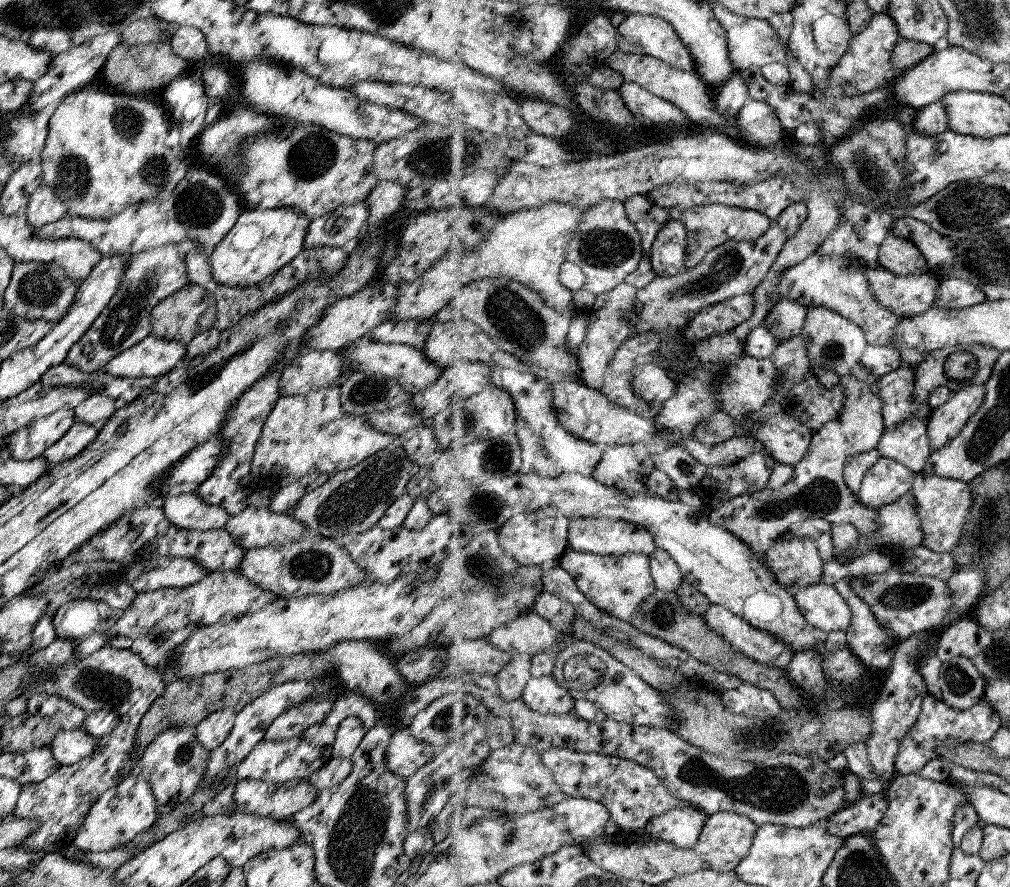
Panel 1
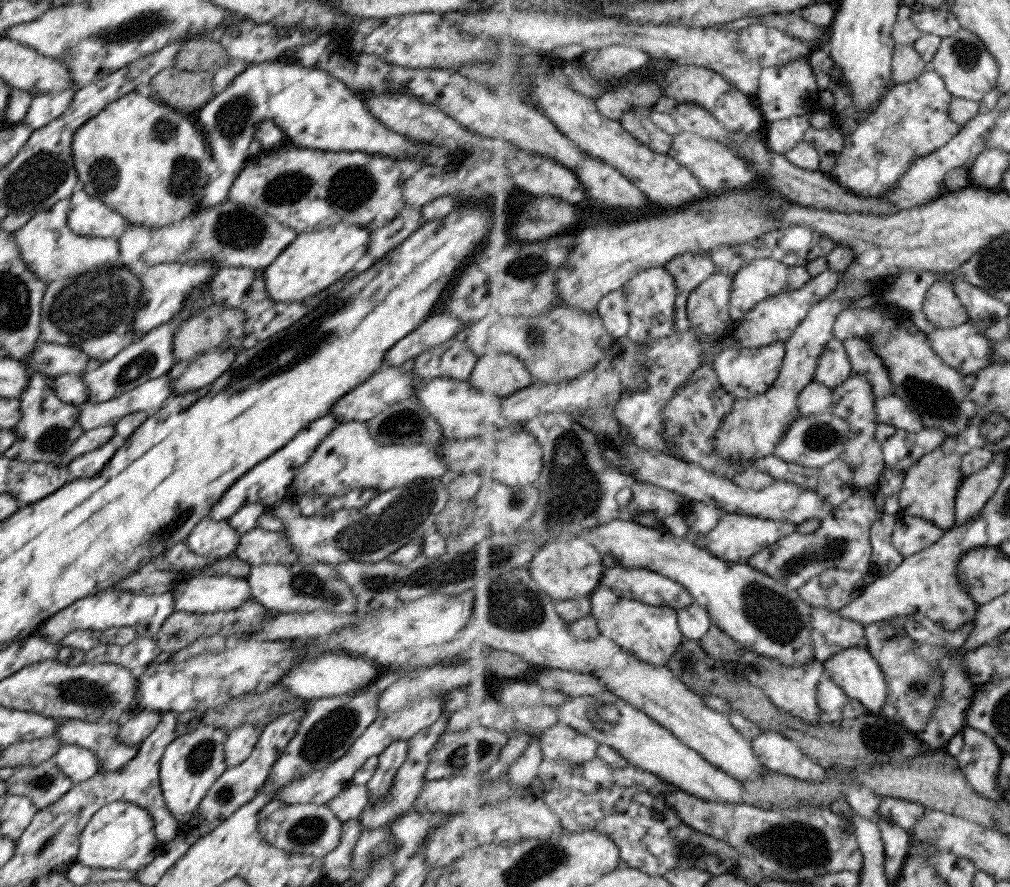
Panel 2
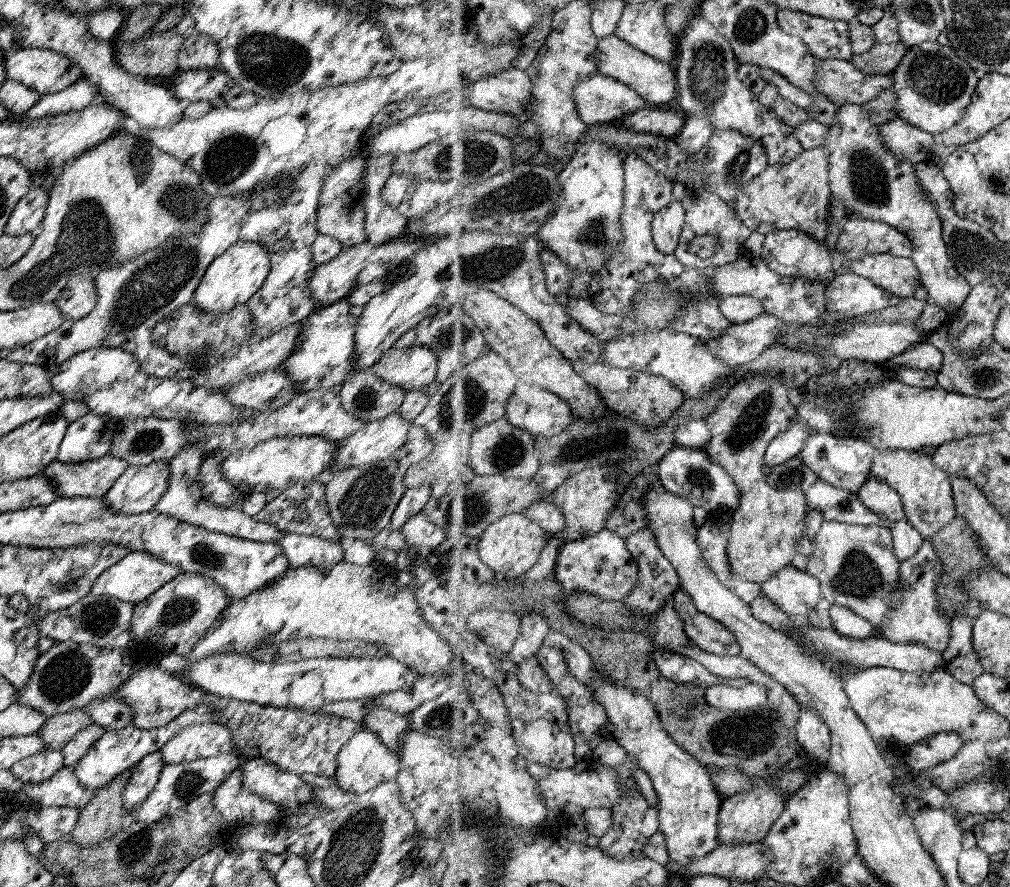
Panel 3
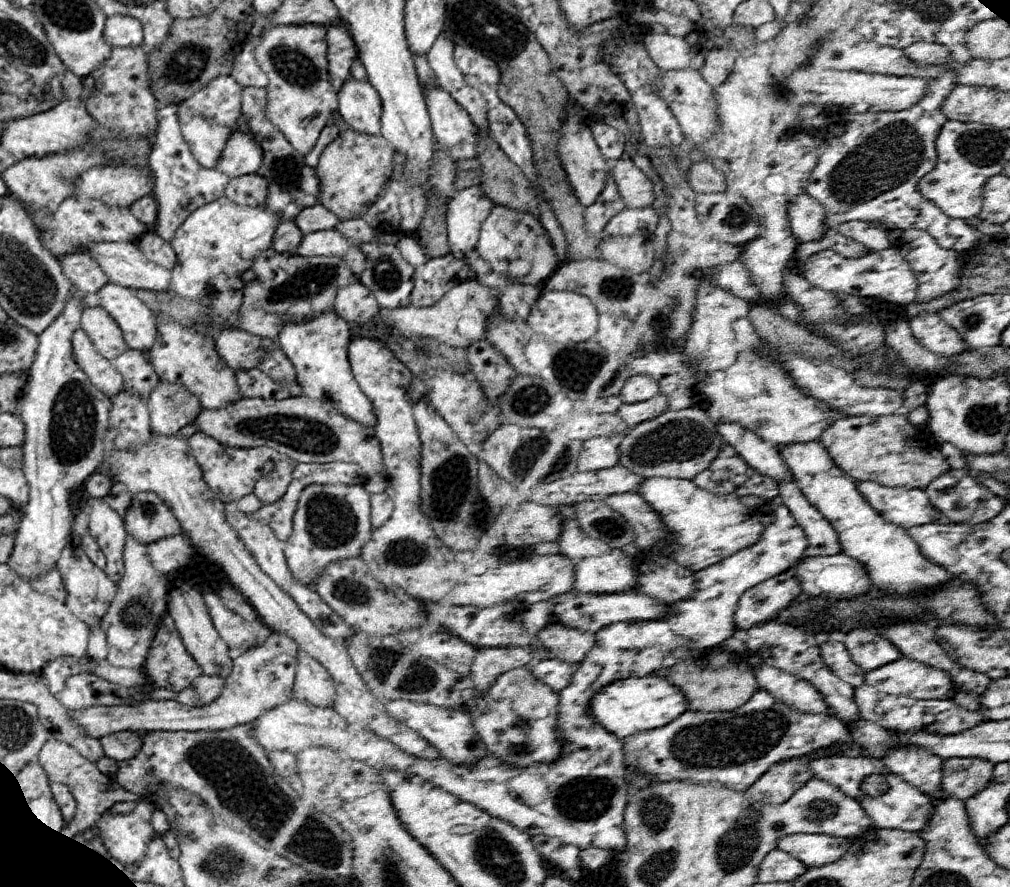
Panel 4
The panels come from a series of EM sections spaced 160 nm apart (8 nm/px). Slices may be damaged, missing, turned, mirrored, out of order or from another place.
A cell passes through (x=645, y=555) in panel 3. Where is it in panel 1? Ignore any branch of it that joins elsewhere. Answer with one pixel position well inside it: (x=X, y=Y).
(x=667, y=574)

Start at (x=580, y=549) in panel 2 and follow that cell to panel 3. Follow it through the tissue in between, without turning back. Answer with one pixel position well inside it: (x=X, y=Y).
(x=511, y=548)

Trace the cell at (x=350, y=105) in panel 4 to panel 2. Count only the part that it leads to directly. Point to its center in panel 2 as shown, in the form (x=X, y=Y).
(x=862, y=677)

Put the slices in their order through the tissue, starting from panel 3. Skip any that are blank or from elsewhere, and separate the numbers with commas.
3, 4, 1, 2

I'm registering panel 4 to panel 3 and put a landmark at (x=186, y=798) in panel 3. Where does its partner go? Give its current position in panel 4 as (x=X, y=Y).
(x=988, y=298)

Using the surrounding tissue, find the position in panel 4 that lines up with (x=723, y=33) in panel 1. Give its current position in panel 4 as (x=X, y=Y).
(x=111, y=620)

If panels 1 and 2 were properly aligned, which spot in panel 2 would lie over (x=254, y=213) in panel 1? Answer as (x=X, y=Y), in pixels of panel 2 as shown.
(x=293, y=241)

